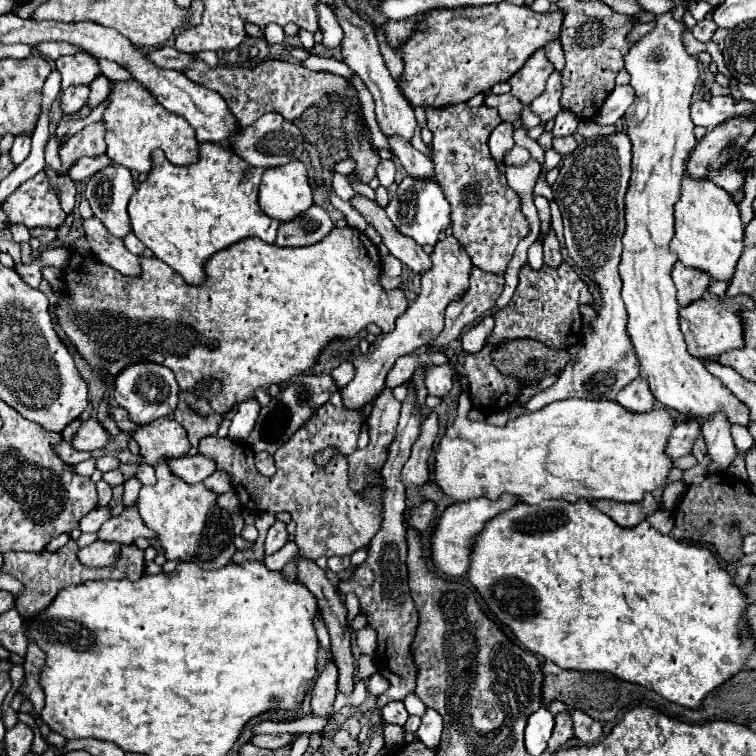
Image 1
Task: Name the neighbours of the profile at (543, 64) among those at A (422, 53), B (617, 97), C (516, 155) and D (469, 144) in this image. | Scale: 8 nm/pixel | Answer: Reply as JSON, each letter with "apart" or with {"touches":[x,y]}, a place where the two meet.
{"A":{"touches":[524,63]},"B":"apart","C":"apart","D":"apart"}

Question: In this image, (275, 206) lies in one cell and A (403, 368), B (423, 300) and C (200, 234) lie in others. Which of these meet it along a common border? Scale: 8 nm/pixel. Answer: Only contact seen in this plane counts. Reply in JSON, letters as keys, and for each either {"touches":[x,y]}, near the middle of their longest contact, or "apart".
{"A":"apart","B":"apart","C":{"touches":[258,201]}}

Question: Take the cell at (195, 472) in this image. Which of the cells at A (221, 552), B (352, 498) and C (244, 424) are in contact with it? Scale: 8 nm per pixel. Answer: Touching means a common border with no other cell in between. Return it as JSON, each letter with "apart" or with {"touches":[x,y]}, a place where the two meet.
{"A":{"touches":[179,476]},"B":{"touches":[211,457]},"C":"apart"}

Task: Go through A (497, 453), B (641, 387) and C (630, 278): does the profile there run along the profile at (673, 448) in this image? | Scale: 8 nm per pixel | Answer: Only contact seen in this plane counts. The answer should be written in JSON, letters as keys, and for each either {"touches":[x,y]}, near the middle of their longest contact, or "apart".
{"A":{"touches":[667,442]},"B":"apart","C":{"touches":[695,420]}}

